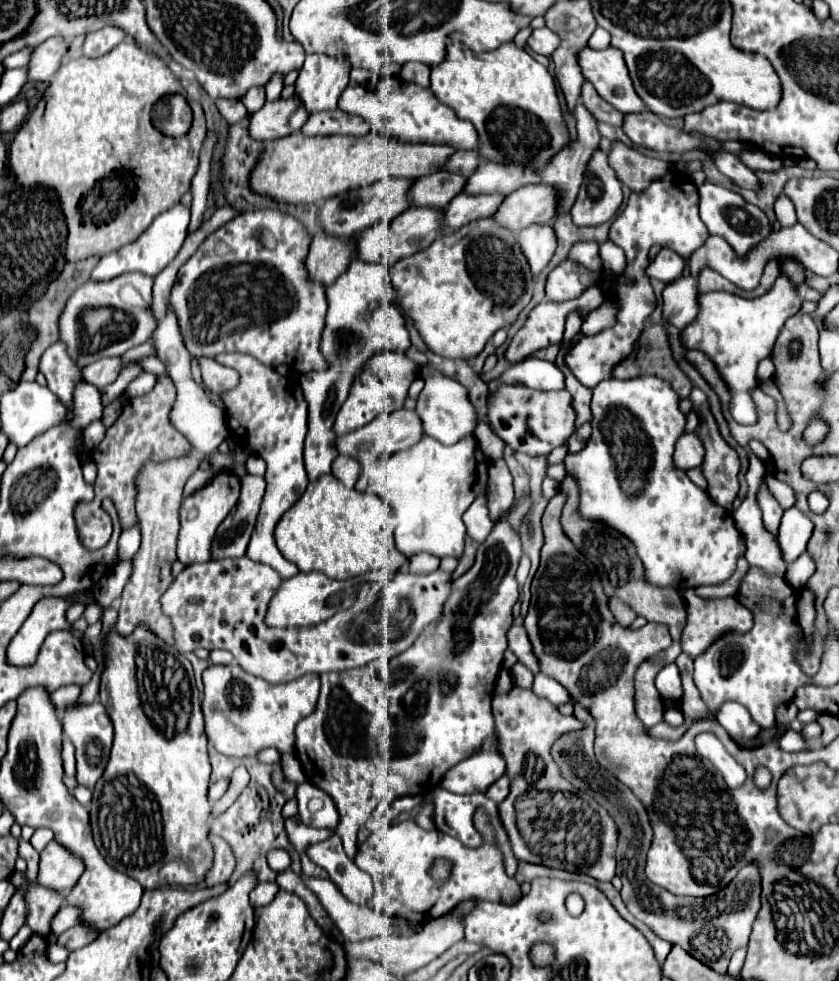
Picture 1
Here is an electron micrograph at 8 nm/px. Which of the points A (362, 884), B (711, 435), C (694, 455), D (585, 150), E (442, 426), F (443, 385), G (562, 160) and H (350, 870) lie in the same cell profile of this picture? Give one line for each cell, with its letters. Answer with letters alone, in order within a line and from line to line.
A H
B
C
D G
E F

